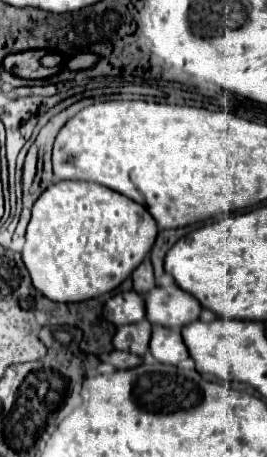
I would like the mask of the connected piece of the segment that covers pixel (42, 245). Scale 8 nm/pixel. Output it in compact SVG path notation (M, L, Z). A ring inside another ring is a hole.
M58 181L32 207L22 259L34 287L52 301L74 303L116 289L150 253L158 235L144 205L86 181Z

